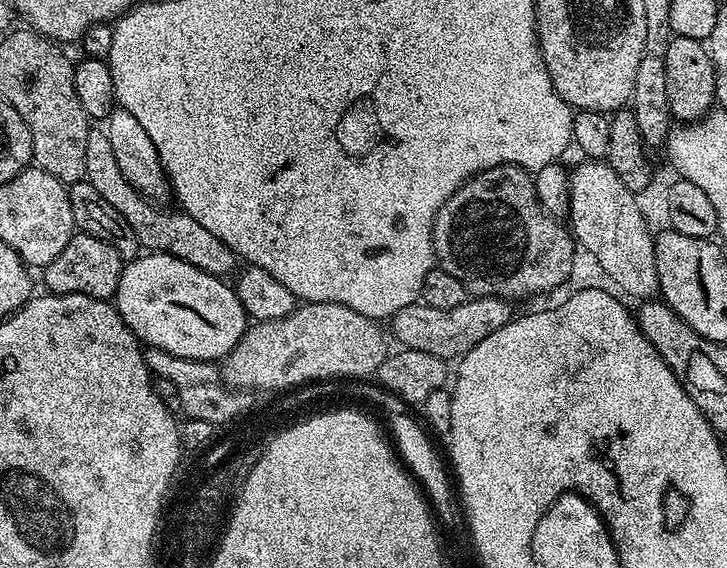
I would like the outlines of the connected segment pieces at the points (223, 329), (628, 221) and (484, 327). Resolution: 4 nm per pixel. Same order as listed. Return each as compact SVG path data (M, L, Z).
M145 251L125 263L114 303L122 322L130 326L141 345L166 350L187 360L220 361L223 353L233 351L234 346L240 344L250 327L250 317L244 312L242 302L238 302L238 294L231 283L206 270L198 270L198 266L190 266L190 262L182 262L182 258L161 252Z
M586 160L582 163L569 173L571 210L568 222L573 239L598 262L601 270L621 289L618 290L625 297L653 299L660 289L655 237L639 210L635 193L629 190L605 161Z
M477 296L470 298L462 306L454 306L454 310L438 310L434 306L417 302L398 310L390 318L391 335L397 345L414 351L425 351L436 355L445 362L455 361L466 355L482 338L494 334L494 330L502 330L514 318L513 305L506 300L498 300L493 296Z

